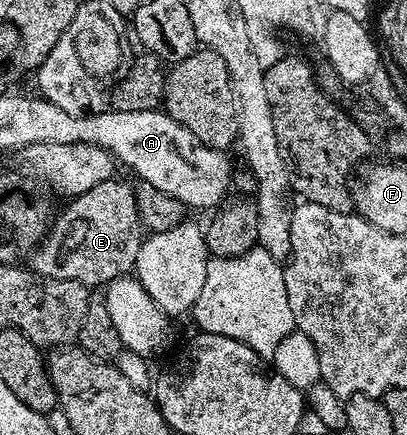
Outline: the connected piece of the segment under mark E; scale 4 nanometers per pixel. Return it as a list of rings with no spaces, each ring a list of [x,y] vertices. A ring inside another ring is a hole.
[[[112,176],[68,202],[56,218],[54,215],[42,242],[31,251],[30,269],[43,278],[77,280],[89,288],[103,288],[115,278],[130,275],[145,239],[132,183],[118,182],[118,177]]]

